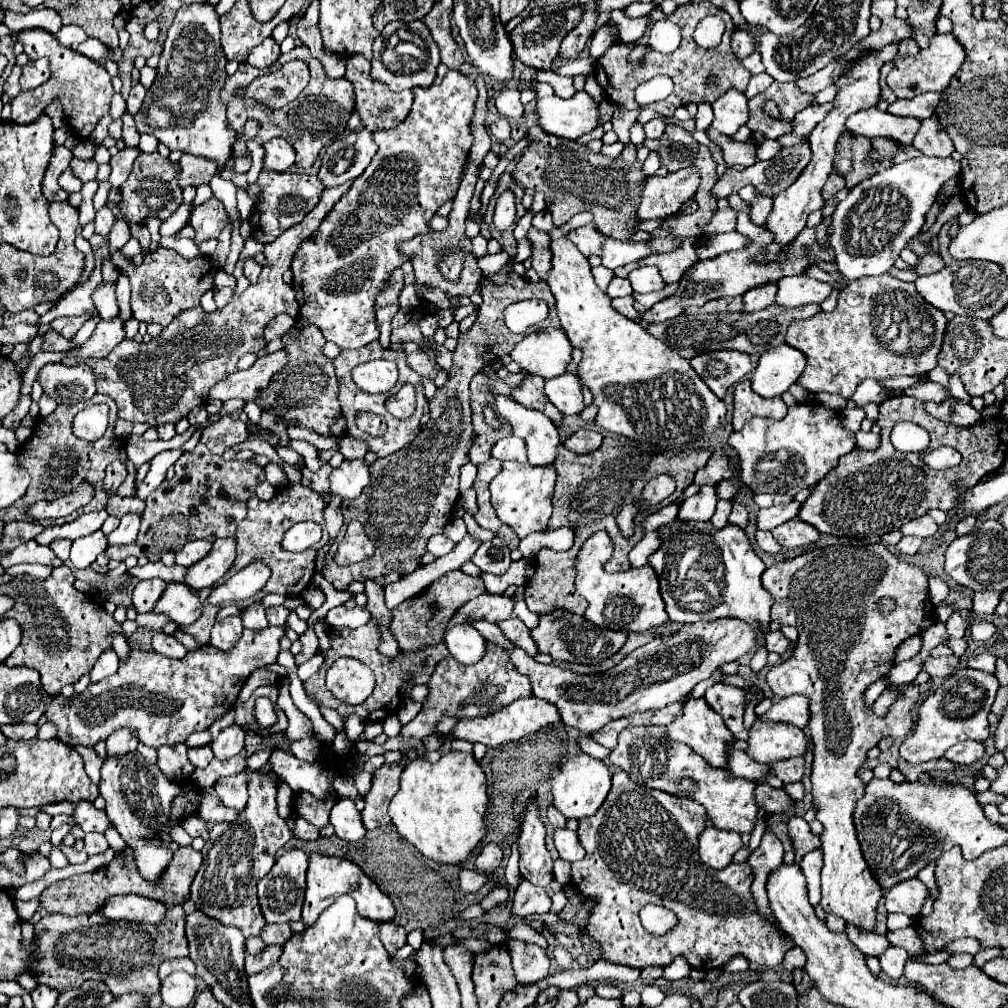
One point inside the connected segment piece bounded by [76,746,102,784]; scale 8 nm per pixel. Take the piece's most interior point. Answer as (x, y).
(93, 764)

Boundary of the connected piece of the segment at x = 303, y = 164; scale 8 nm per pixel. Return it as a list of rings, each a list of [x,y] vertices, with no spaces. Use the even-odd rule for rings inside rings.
[[[306,46],[294,48],[288,54],[282,54],[280,60],[294,60],[294,58],[300,58],[300,60],[308,62],[312,76],[310,76],[308,86],[302,90],[302,94],[292,104],[286,104],[280,110],[268,110],[266,106],[252,104],[252,102],[246,102],[246,100],[238,100],[232,94],[234,92],[234,84],[248,84],[248,82],[252,82],[260,74],[267,74],[270,70],[273,72],[278,69],[279,62],[273,64],[271,69],[250,68],[250,64],[240,63],[238,72],[234,76],[226,78],[220,96],[222,96],[222,102],[226,102],[226,106],[228,106],[228,110],[226,110],[228,122],[238,132],[238,138],[244,136],[246,118],[256,118],[258,124],[260,124],[260,132],[256,136],[256,142],[266,144],[272,138],[284,138],[284,140],[288,140],[292,144],[292,148],[296,150],[296,166],[308,170],[316,162],[320,150],[324,146],[328,146],[332,140],[336,140],[338,136],[344,134],[348,118],[354,112],[354,90],[352,90],[352,84],[346,78],[338,78],[338,80],[326,78],[322,64],[310,54],[310,50]]]

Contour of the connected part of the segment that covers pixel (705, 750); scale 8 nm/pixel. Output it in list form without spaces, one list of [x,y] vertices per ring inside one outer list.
[[[686,698],[682,702],[682,716],[678,716],[678,720],[674,720],[672,724],[666,726],[666,738],[674,740],[674,742],[688,744],[708,764],[712,764],[716,768],[726,768],[726,758],[728,758],[728,752],[730,752],[730,748],[726,744],[734,740],[732,734],[728,732],[728,728],[724,726],[722,718],[706,704],[704,698]]]

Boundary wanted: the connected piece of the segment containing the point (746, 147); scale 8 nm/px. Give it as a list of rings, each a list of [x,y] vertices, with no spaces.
[[[706,128],[706,134],[710,140],[718,142],[722,146],[722,152],[724,152],[724,162],[726,166],[736,166],[736,164],[742,164],[742,166],[750,166],[754,164],[756,160],[756,146],[752,144],[742,144],[742,142],[728,142],[724,134],[716,132],[714,128]]]

